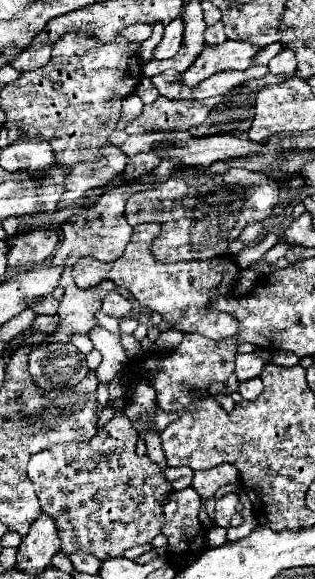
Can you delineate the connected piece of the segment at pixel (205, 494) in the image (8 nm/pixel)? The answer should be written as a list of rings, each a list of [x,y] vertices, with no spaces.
[[[222,464],[222,466],[216,466],[216,468],[210,468],[210,470],[198,470],[194,472],[194,482],[192,482],[192,488],[200,494],[202,498],[202,510],[200,510],[200,522],[204,524],[204,528],[210,528],[212,522],[206,514],[206,500],[214,496],[214,492],[220,488],[220,486],[226,486],[226,484],[240,484],[240,478],[238,478],[238,470],[234,470],[234,466],[230,464]]]

